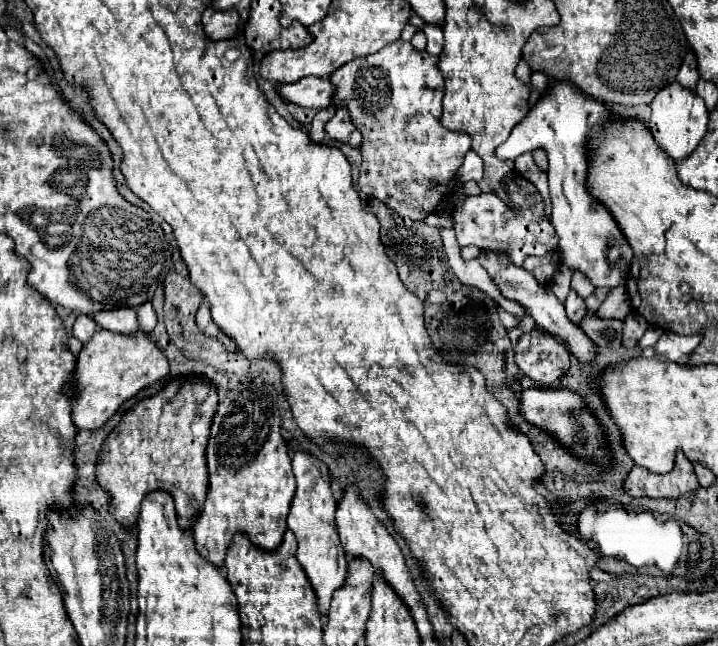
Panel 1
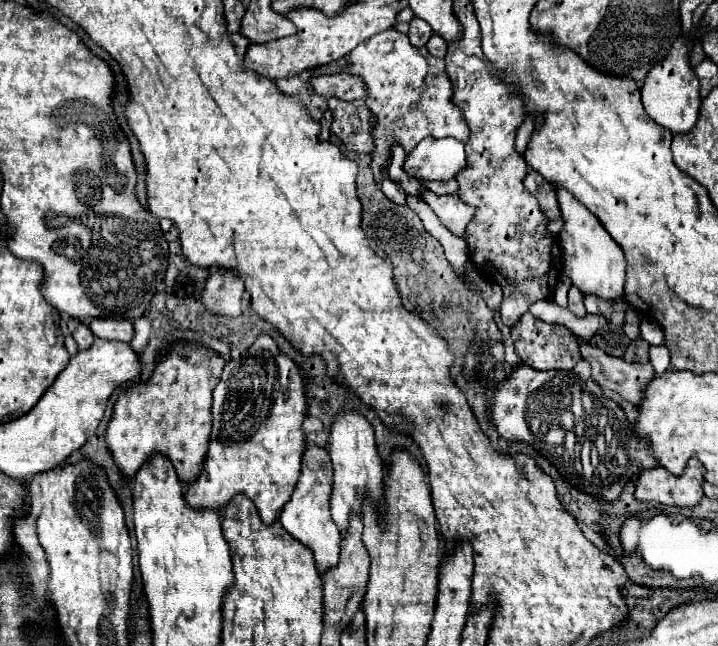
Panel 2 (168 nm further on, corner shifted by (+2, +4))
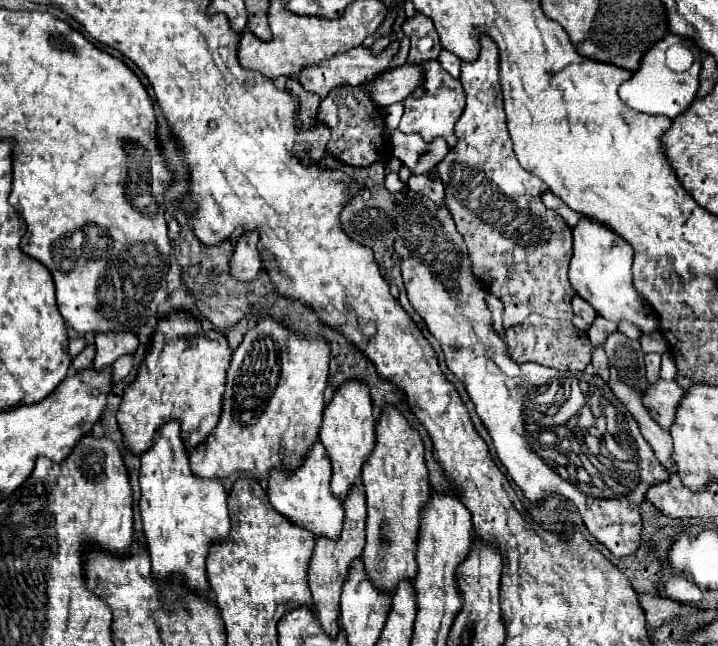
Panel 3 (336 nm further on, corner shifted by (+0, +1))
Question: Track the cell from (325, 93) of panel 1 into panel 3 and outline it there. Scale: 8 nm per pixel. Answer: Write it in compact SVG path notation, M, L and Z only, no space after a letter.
M402 65L398 69L386 71L382 77L372 79L364 85L364 91L370 89L372 101L380 107L404 101L414 89L424 83L424 71L420 65Z

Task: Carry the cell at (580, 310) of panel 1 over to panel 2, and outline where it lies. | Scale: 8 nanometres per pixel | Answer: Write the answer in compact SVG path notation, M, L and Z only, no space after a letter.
M576 286L570 288L568 292L568 310L574 314L574 316L586 316L586 308L584 308L584 294L578 292Z

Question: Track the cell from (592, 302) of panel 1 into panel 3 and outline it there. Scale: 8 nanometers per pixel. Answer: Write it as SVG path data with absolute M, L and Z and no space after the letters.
M598 315L598 317L594 319L590 331L588 331L588 337L590 337L592 345L598 347L598 345L604 345L606 337L608 337L610 333L614 333L614 331L616 331L616 323L612 323L612 321L608 321L608 319L604 319L604 317Z

